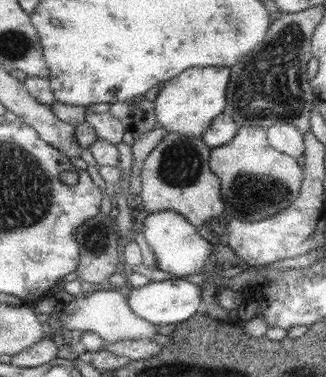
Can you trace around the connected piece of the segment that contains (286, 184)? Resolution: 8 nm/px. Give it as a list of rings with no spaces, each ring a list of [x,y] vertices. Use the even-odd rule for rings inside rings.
[[[242,126],[234,139],[227,145],[213,148],[210,167],[213,173],[221,179],[226,211],[231,213],[231,217],[237,217],[239,221],[259,222],[288,209],[295,201],[299,200],[305,180],[302,160],[274,149],[268,140],[267,128],[261,126]]]

